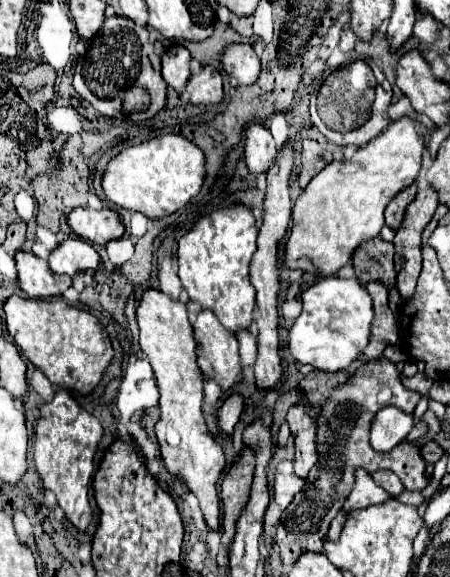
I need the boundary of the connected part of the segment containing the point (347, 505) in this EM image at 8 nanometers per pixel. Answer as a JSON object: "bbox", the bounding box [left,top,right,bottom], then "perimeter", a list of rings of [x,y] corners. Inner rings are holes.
{"bbox":[343,470,391,513],"perimeter":[[[357,470],[355,472],[355,483],[353,485],[350,495],[345,500],[343,509],[349,513],[353,510],[365,508],[369,504],[379,504],[379,502],[385,502],[389,500],[391,496],[381,490],[373,480],[371,480],[371,474],[367,470]]]}

